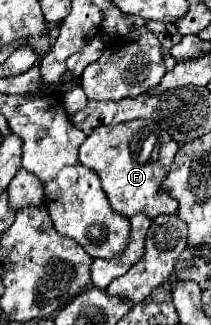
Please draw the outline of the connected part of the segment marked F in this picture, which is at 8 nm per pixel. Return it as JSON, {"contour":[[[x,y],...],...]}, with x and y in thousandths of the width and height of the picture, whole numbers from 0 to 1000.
{"contour":[[[626,369],[559,388],[455,388],[379,449],[379,498],[474,542],[483,585],[559,658],[597,671],[635,658],[739,671],[758,658],[834,658],[844,646],[844,622],[768,578],[768,554],[844,462],[844,437],[739,375]]]}

